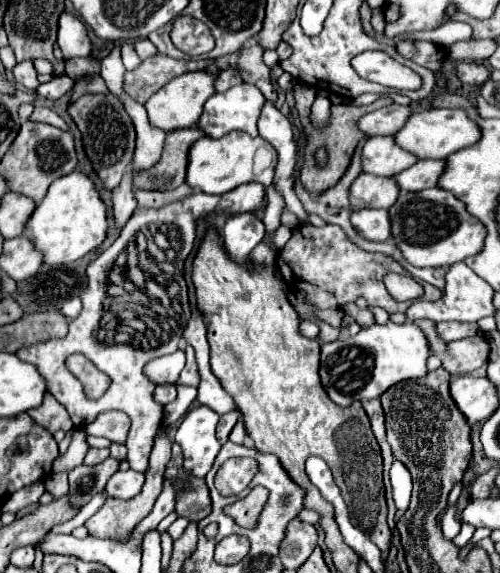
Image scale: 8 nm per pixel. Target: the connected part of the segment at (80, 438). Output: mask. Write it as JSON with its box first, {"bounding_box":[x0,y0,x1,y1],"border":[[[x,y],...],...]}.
{"bounding_box":[56,430,90,472],"border":[[[74,430],[72,432],[72,442],[70,442],[68,452],[64,456],[58,456],[58,460],[56,460],[56,466],[60,466],[60,472],[70,472],[74,466],[84,462],[86,452],[90,450],[86,436],[88,436],[86,430]]]}

